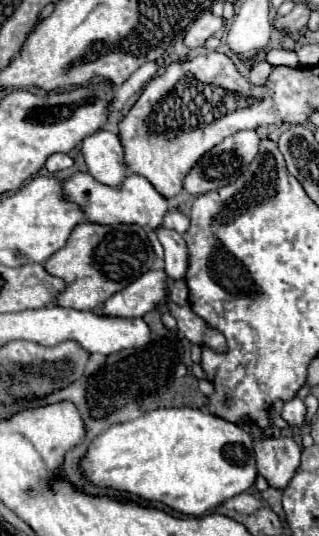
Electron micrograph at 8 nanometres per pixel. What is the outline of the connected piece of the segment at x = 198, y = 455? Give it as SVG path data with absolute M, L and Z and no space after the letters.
M154 408L136 420L116 424L100 432L80 460L84 478L100 488L114 488L150 502L162 502L180 514L202 516L224 500L246 492L256 480L252 436L238 424L194 408Z

